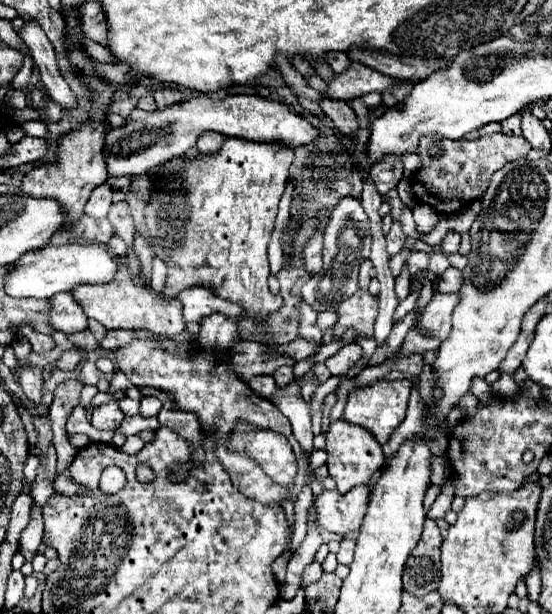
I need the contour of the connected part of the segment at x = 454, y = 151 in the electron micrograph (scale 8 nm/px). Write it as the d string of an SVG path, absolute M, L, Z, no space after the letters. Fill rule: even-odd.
M492 133L486 137L478 137L474 141L452 141L452 139L440 139L440 137L426 137L424 145L420 145L422 151L418 155L422 157L422 167L416 173L412 191L416 193L420 203L432 205L438 213L452 215L466 207L470 201L482 197L482 193L490 185L490 177L502 169L506 163L522 159L528 155L532 147L528 147L528 141L524 135L514 137L514 135L504 135L504 133ZM438 143L442 145L442 155L432 157L430 149L432 145Z

